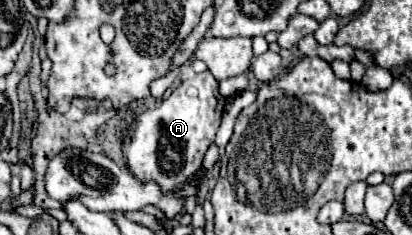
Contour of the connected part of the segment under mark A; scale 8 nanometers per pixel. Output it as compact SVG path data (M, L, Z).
M210 72L194 74L184 80L154 110L146 110L130 128L130 144L124 146L124 158L138 180L154 180L164 192L174 190L190 178L220 128L226 100L218 92L218 82Z

